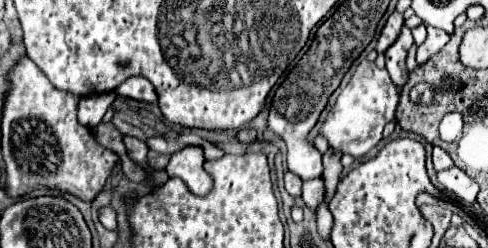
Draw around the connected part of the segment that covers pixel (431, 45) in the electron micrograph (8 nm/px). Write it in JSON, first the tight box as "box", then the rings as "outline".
{"box":[417,26,449,64],"outline":[[[427,26],[427,40],[417,48],[417,64],[423,64],[427,62],[433,54],[437,54],[447,42],[449,42],[449,34],[439,30],[439,28],[433,28],[433,26]]]}

